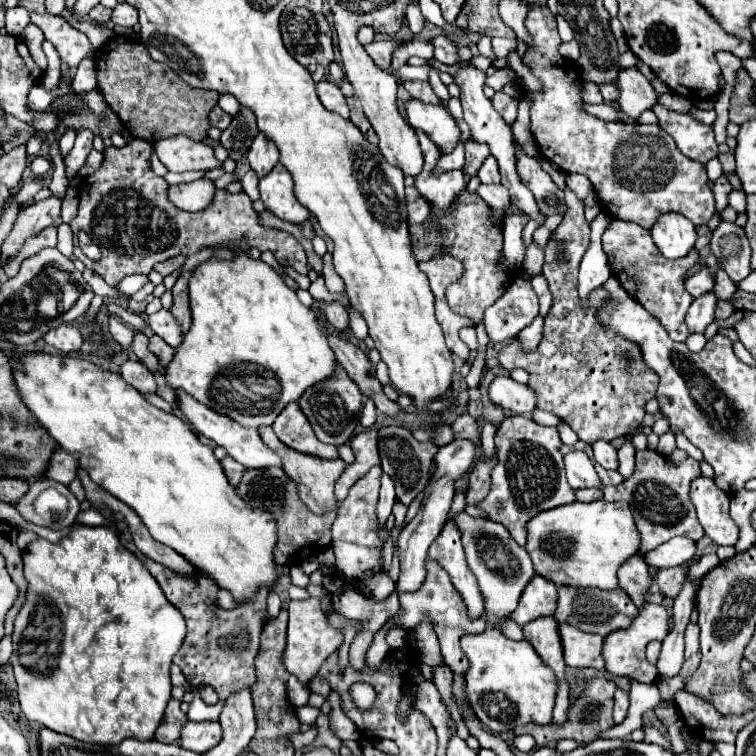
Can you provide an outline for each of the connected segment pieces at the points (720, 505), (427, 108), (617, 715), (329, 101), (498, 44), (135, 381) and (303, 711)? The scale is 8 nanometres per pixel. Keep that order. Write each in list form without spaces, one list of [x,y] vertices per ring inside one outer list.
[[[698,476],[692,480],[690,500],[706,536],[710,536],[718,546],[734,546],[738,540],[738,526],[728,516],[730,496],[720,490],[712,478]]]
[[[410,100],[406,104],[408,122],[412,128],[422,128],[430,140],[440,148],[442,154],[450,154],[460,142],[462,132],[454,116],[444,106],[424,104],[420,100]]]
[[[618,688],[616,690],[616,698],[614,698],[614,722],[620,724],[622,718],[626,716],[628,710],[628,698],[624,698],[624,690]]]
[[[322,80],[316,84],[316,92],[318,92],[318,98],[322,100],[324,108],[332,110],[332,112],[338,112],[340,116],[348,118],[348,104],[346,104],[346,98],[344,94],[340,92],[340,88],[328,80]]]
[[[492,38],[492,50],[496,54],[496,58],[504,58],[510,50],[516,48],[516,40],[508,40],[508,38]]]
[[[128,360],[122,364],[120,368],[122,378],[132,384],[138,392],[142,394],[156,394],[156,380],[154,376],[148,372],[148,368],[144,364],[140,364],[138,360]]]
[[[302,706],[302,708],[296,708],[296,716],[298,716],[300,722],[314,724],[316,718],[320,716],[320,710],[318,708],[312,708],[312,706]]]

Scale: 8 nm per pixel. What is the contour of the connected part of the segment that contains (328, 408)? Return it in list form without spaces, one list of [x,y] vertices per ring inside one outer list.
[[[336,364],[336,374],[332,374],[328,380],[314,384],[312,388],[308,388],[304,392],[304,396],[300,396],[298,400],[300,410],[306,414],[308,422],[314,428],[316,438],[320,438],[326,444],[342,444],[348,442],[354,434],[354,428],[360,420],[360,412],[362,412],[362,392],[360,388],[356,388],[356,382],[346,376],[342,364]]]

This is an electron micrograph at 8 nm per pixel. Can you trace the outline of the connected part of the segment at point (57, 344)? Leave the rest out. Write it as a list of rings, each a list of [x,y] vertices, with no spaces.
[[[62,324],[58,328],[52,328],[42,336],[42,340],[60,352],[78,352],[82,346],[82,334],[72,324]]]

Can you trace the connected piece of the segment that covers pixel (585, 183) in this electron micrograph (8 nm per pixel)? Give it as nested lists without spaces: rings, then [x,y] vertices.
[[[567,174],[566,185],[570,188],[578,198],[585,200],[593,191],[593,186],[589,179],[581,174]]]

